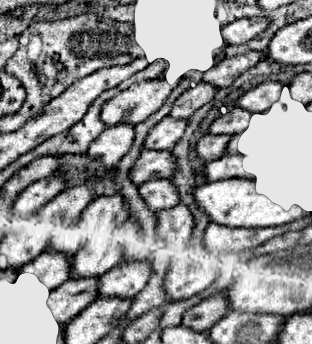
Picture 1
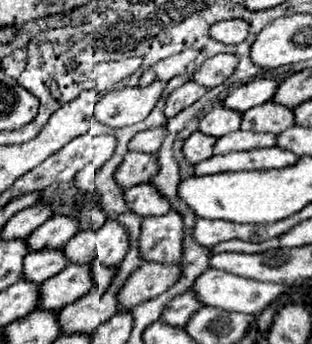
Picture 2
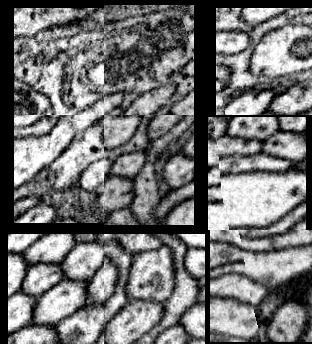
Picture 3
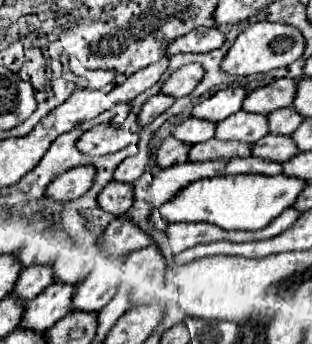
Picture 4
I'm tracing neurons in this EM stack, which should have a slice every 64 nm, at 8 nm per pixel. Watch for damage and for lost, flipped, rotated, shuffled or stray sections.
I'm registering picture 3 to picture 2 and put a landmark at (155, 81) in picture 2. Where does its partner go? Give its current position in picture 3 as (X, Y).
(143, 111)

